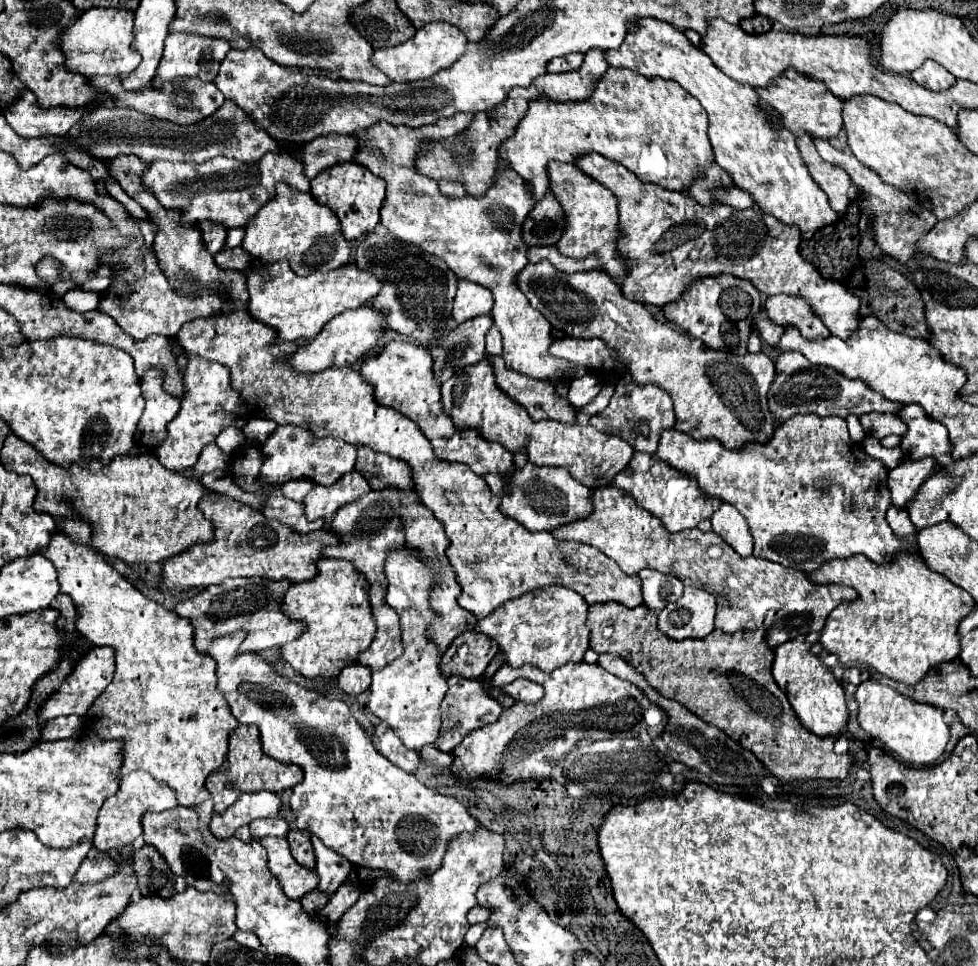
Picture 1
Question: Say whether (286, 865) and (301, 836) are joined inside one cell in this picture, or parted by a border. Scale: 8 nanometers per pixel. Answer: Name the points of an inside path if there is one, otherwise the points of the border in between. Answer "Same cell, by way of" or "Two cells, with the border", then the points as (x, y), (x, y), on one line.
Two cells, with the border (289, 843), (291, 853), (293, 854), (293, 857), (297, 860), (297, 863), (300, 863), (303, 867), (306, 867), (307, 869), (315, 870)

